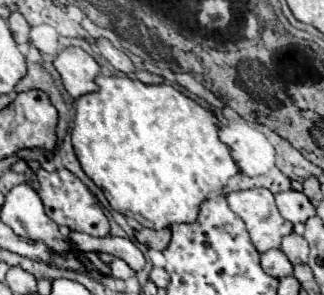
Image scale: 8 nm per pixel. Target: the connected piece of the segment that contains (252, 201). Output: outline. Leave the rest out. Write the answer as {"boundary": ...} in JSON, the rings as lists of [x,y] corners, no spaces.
{"boundary":[[[268,188],[230,192],[226,200],[230,210],[244,220],[252,244],[260,254],[270,248],[280,248],[282,238],[294,230],[294,224],[280,216],[274,194]]]}

